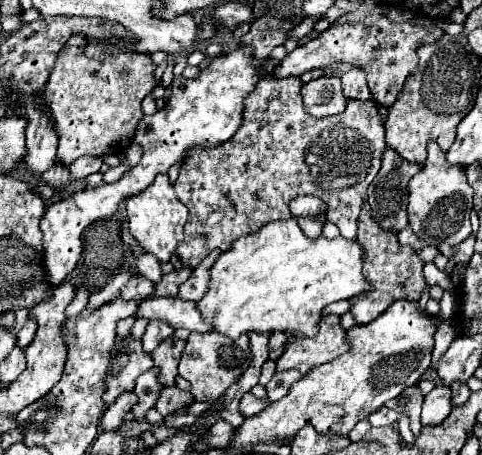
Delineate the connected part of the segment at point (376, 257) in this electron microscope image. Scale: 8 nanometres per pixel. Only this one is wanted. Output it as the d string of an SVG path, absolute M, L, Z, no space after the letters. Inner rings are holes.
M369 202L363 204L363 210L359 214L359 234L357 240L365 248L365 262L363 262L363 272L371 280L371 290L363 296L357 296L351 300L353 316L359 324L367 324L381 316L395 300L399 298L409 298L409 300L419 300L423 286L423 260L417 256L417 252L411 246L401 246L397 232L385 232L369 212Z

